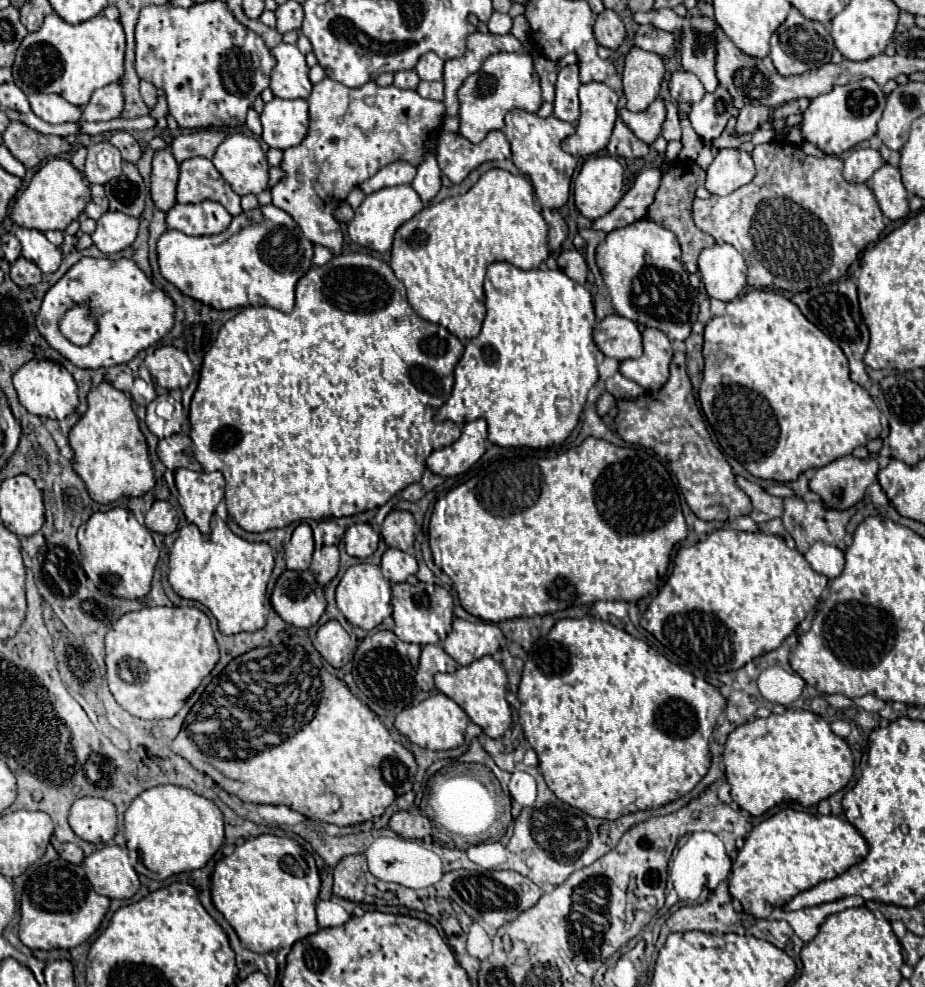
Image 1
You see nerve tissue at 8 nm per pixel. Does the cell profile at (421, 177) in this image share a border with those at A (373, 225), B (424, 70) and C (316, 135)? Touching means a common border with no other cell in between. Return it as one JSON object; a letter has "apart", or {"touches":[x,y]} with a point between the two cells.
{"A":{"touches":[417,194]},"B":"apart","C":{"touches":[424,156]}}

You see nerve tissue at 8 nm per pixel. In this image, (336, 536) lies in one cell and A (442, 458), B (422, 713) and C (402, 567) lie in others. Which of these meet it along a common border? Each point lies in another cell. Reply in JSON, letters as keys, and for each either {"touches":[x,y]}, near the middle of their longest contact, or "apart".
{"A":"apart","B":"apart","C":"apart"}

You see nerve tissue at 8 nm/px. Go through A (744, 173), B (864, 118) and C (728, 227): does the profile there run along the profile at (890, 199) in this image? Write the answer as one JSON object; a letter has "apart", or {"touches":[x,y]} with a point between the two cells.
{"A":"apart","B":"apart","C":{"touches":[876,201]}}

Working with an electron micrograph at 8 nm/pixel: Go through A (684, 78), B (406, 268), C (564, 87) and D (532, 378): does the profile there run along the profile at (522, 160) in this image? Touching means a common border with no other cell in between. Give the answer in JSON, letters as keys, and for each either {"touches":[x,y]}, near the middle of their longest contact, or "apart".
{"A":"apart","B":{"touches":[533,189]},"C":{"touches":[563,120]},"D":"apart"}

